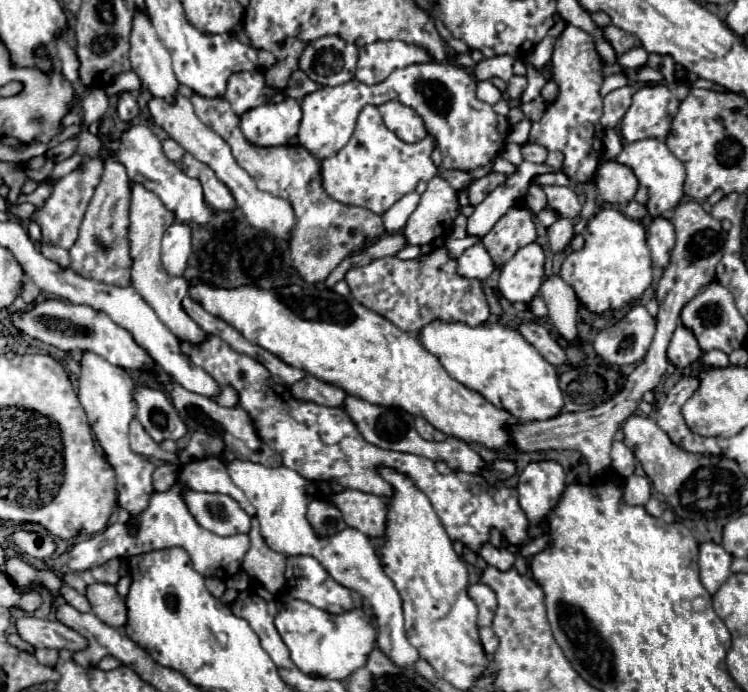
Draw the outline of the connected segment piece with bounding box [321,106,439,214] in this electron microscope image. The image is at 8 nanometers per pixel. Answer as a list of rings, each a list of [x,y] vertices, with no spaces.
[[[365,106],[357,118],[357,128],[349,144],[339,150],[333,158],[321,162],[321,178],[325,192],[349,206],[361,206],[375,214],[387,212],[399,198],[407,192],[413,192],[421,180],[431,180],[439,174],[439,168],[431,160],[435,142],[431,136],[421,142],[407,144],[399,140],[379,116],[377,106]]]

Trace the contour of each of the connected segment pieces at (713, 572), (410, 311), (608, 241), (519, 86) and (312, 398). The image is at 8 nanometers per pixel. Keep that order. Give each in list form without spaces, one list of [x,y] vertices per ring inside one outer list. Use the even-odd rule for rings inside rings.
[[[713,542],[699,546],[701,582],[709,594],[715,594],[721,588],[721,584],[731,576],[729,564],[731,564],[731,554],[727,554],[723,546]]]
[[[435,248],[427,256],[401,260],[385,256],[365,266],[353,266],[345,274],[351,296],[393,322],[399,330],[417,334],[431,320],[461,320],[471,326],[485,324],[489,318],[489,304],[479,280],[463,278],[457,272],[457,260],[449,256],[447,248]]]
[[[599,210],[589,222],[587,228],[583,230],[585,236],[585,246],[579,252],[567,254],[563,260],[559,276],[575,290],[579,302],[593,314],[603,314],[607,310],[617,310],[629,304],[631,300],[639,298],[651,284],[653,280],[653,268],[651,268],[651,254],[649,246],[645,240],[645,228],[627,216],[623,216],[617,210]]]
[[[511,76],[511,80],[509,80],[509,88],[507,88],[507,94],[509,94],[511,98],[519,100],[519,98],[523,96],[525,88],[527,88],[527,78],[525,78],[525,76]]]
[[[307,374],[303,380],[295,382],[291,386],[291,394],[297,398],[297,400],[305,400],[305,402],[315,402],[315,404],[321,404],[321,406],[333,406],[333,408],[339,408],[343,406],[343,400],[347,398],[347,394],[333,386],[333,384],[327,384],[311,374]]]

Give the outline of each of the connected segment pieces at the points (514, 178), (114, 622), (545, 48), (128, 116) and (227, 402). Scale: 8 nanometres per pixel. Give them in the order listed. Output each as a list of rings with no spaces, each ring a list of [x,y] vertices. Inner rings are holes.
[[[523,162],[521,166],[517,166],[517,170],[513,174],[507,174],[507,180],[501,186],[497,186],[493,192],[489,192],[489,196],[479,206],[475,206],[475,214],[469,216],[467,234],[485,236],[511,206],[515,206],[519,200],[525,198],[531,178],[535,174],[557,174],[557,172],[561,172],[561,170],[557,170],[549,164]]]
[[[91,584],[87,586],[87,600],[91,604],[93,614],[113,626],[113,628],[123,628],[127,624],[127,606],[119,598],[115,586],[111,584]]]
[[[557,20],[555,22],[555,26],[549,30],[549,34],[529,52],[529,56],[527,56],[527,60],[533,64],[533,66],[537,66],[539,70],[543,70],[543,66],[551,60],[551,52],[553,52],[553,44],[555,44],[555,40],[557,40],[557,36],[561,34],[561,30],[565,28],[565,22],[563,20]]]
[[[121,92],[119,94],[119,104],[117,104],[117,114],[123,122],[133,122],[139,114],[139,106],[135,96],[131,96],[131,92]]]
[[[231,386],[223,388],[221,396],[217,396],[217,398],[215,398],[215,402],[219,402],[221,406],[235,406],[235,404],[237,404],[237,400],[239,400],[239,396],[237,396],[237,392],[235,392]]]

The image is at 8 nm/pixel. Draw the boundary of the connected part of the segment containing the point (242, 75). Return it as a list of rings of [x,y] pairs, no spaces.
[[[255,70],[255,72],[239,72],[239,74],[233,74],[229,78],[229,84],[227,84],[227,92],[225,92],[225,100],[231,102],[233,106],[233,112],[235,114],[243,114],[255,106],[261,106],[267,102],[267,98],[271,94],[275,94],[277,90],[271,90],[267,84],[265,84],[265,78],[263,78],[263,70]]]

